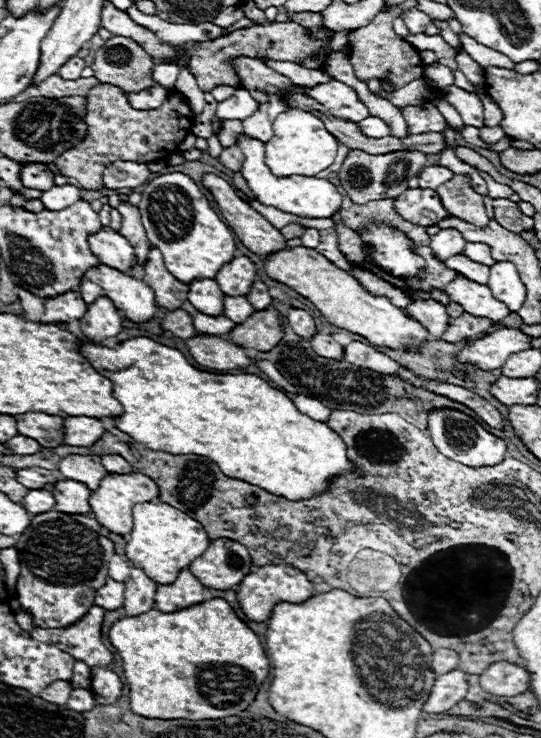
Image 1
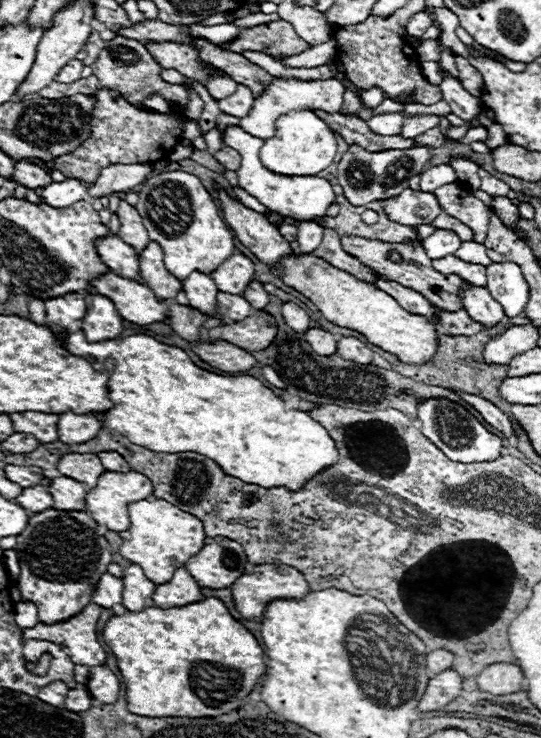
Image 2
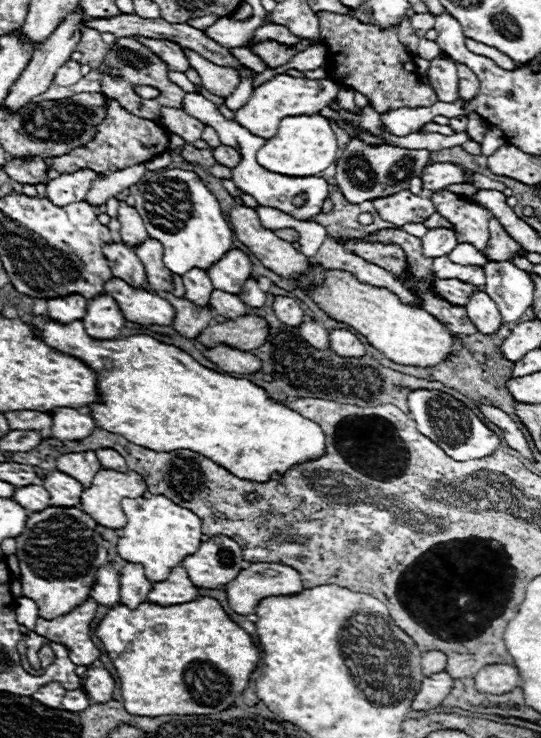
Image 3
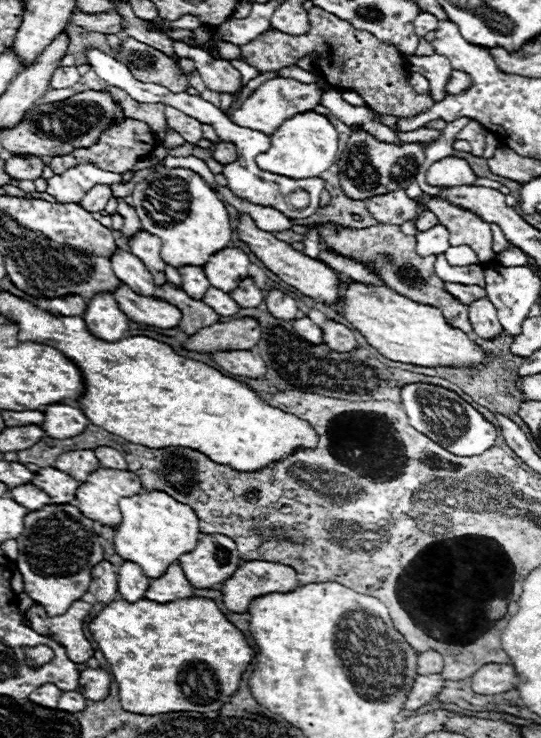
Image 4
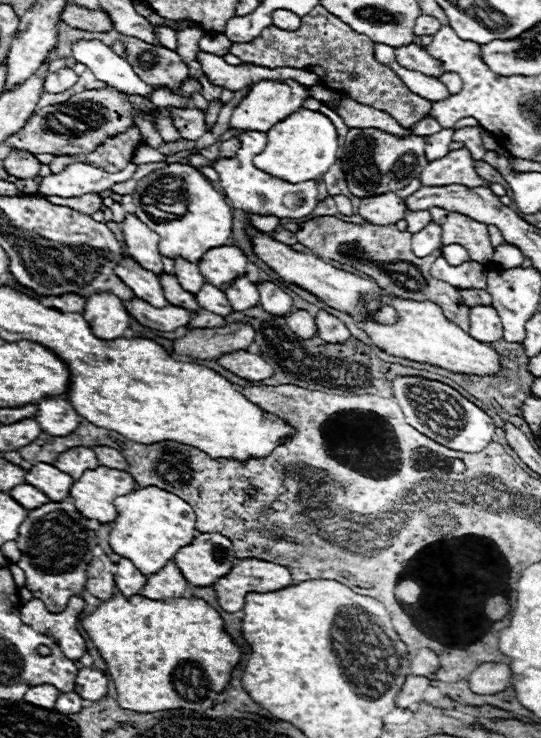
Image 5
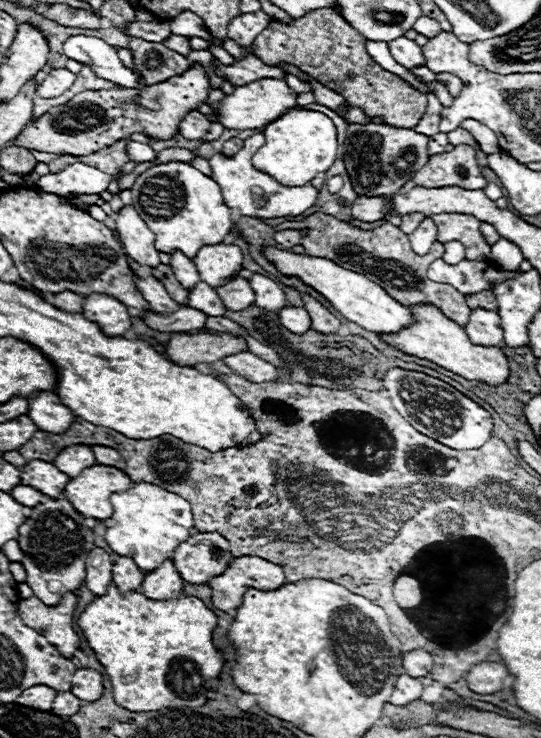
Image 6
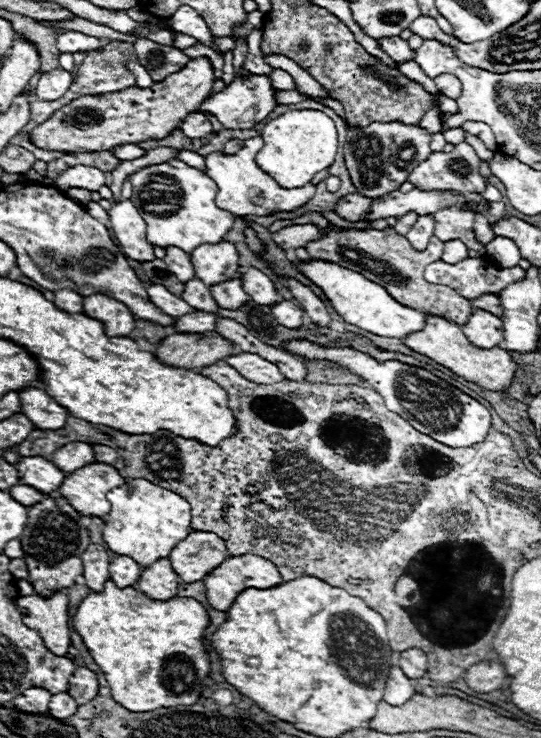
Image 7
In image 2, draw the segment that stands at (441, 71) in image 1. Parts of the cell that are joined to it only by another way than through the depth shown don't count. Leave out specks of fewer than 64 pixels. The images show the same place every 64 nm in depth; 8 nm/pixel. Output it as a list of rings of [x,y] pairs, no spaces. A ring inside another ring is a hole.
[[[422,62],[422,74],[426,78],[426,82],[430,84],[440,84],[440,80],[443,80],[444,73],[439,70],[437,62]]]

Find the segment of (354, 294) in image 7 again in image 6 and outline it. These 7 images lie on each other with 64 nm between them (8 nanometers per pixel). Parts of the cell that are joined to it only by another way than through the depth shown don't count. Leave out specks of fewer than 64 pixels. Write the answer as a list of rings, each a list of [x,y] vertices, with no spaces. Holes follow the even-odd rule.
[[[268,248],[266,258],[272,260],[282,274],[298,276],[302,282],[306,282],[308,286],[318,290],[346,320],[362,326],[364,330],[370,330],[376,334],[382,334],[382,332],[394,334],[416,322],[414,314],[406,306],[396,302],[392,296],[388,296],[382,286],[376,286],[372,280],[364,278],[364,274],[346,270],[346,268],[334,264],[332,260],[314,258],[308,254],[292,254],[282,248]]]

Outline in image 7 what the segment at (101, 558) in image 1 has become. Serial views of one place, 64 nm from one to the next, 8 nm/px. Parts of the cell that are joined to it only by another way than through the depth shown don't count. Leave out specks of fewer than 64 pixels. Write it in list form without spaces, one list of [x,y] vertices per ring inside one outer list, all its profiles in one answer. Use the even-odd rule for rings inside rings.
[[[44,498],[28,512],[28,526],[20,536],[24,560],[28,564],[28,582],[36,594],[48,596],[56,590],[70,588],[76,576],[82,574],[82,554],[90,544],[86,528],[80,524],[80,514],[64,498]]]

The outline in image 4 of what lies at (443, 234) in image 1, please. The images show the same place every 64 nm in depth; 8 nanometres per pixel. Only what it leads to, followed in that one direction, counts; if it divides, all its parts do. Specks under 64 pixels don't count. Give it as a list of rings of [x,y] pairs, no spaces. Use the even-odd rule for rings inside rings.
[[[440,224],[432,226],[430,230],[424,230],[420,234],[416,234],[416,252],[424,258],[430,254],[444,254],[444,250],[448,248],[448,230]]]

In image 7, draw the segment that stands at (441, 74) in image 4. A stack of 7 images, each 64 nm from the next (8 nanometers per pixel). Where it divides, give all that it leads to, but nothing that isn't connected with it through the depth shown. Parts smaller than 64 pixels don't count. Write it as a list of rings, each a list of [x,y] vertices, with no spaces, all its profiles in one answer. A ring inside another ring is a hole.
[[[380,38],[378,40],[382,50],[394,60],[394,62],[402,62],[402,60],[412,60],[414,50],[408,48],[408,42],[402,38]]]

